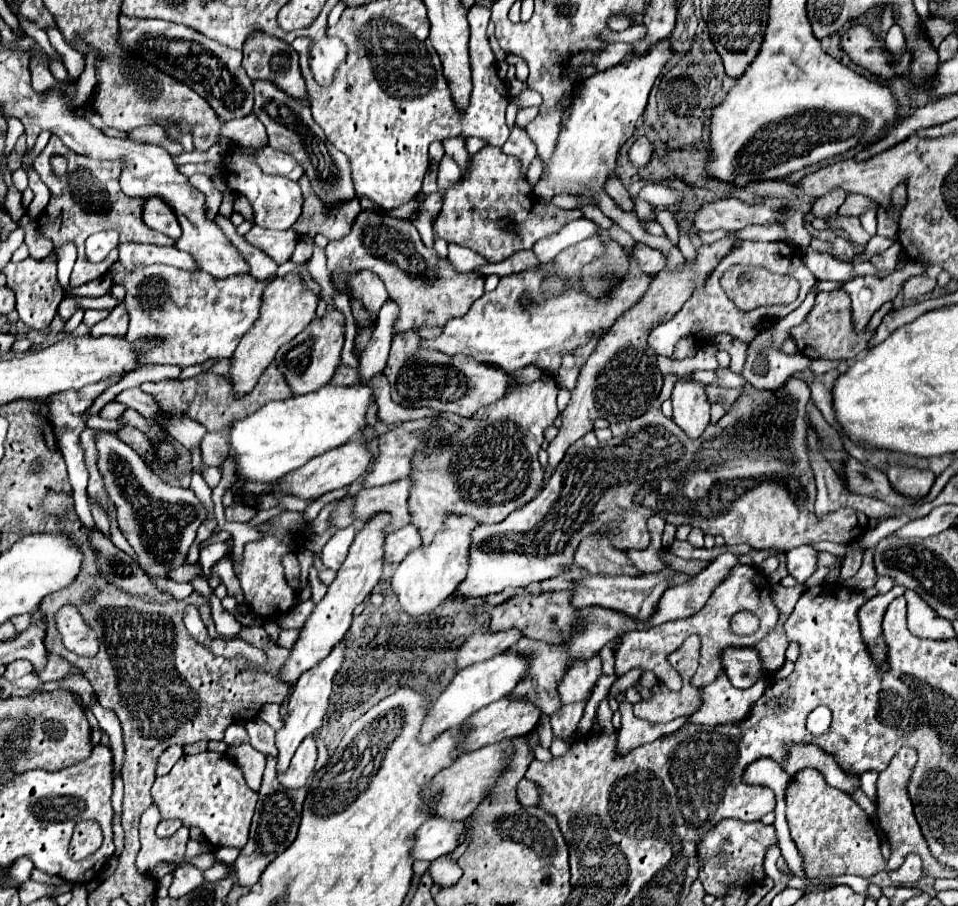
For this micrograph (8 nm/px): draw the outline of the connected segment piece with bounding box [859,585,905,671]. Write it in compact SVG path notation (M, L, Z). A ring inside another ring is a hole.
M895 585L889 593L877 595L869 599L869 601L859 609L859 623L861 625L863 640L867 643L869 652L875 663L877 663L877 668L880 671L887 670L887 646L883 639L881 628L883 615L889 603L891 603L895 597L903 595L903 591L905 591L905 589L903 589L901 585Z

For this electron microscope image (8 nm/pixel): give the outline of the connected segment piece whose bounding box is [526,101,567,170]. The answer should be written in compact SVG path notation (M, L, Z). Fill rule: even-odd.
M564 101L561 105L553 107L545 115L539 114L526 127L526 131L535 143L537 155L542 162L545 170L555 149L560 123L563 116L563 109L567 105Z

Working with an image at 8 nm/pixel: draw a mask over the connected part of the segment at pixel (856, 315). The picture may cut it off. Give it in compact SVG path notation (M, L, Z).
M909 263L905 271L893 271L885 279L865 275L847 281L841 289L851 297L851 311L853 311L853 329L859 333L871 319L871 315L887 301L893 301L895 295L901 291L903 283L913 277L925 273L923 265Z

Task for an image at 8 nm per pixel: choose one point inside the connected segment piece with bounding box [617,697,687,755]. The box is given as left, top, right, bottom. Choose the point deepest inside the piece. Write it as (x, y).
(633, 733)

